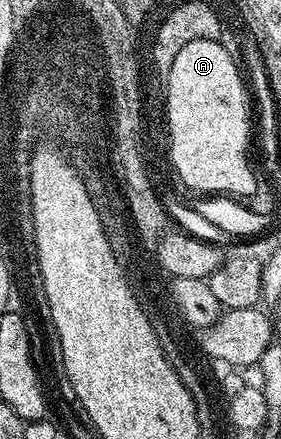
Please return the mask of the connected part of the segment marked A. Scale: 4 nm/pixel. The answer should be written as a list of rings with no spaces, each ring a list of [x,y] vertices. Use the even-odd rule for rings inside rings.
[[[217,40],[189,41],[173,60],[166,88],[166,125],[171,142],[170,164],[177,167],[187,189],[197,193],[218,193],[235,197],[239,191],[250,189],[248,167],[239,167],[239,135],[249,135],[249,122],[241,109],[241,89],[245,79],[239,76],[240,64]]]

